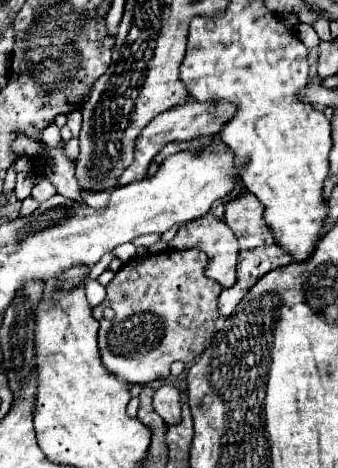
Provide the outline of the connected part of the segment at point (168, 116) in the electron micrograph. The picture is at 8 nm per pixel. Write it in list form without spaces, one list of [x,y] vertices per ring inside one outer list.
[[[190,100],[182,106],[176,106],[176,108],[170,108],[162,114],[158,114],[140,134],[138,142],[136,142],[136,158],[132,162],[132,166],[120,176],[120,186],[124,184],[130,184],[132,180],[140,180],[146,176],[146,170],[148,170],[148,164],[152,162],[152,158],[168,144],[168,142],[174,142],[174,140],[194,140],[194,138],[200,138],[200,136],[214,136],[218,134],[226,122],[230,122],[230,118],[234,118],[236,114],[236,106],[232,102],[196,102],[196,100]]]

